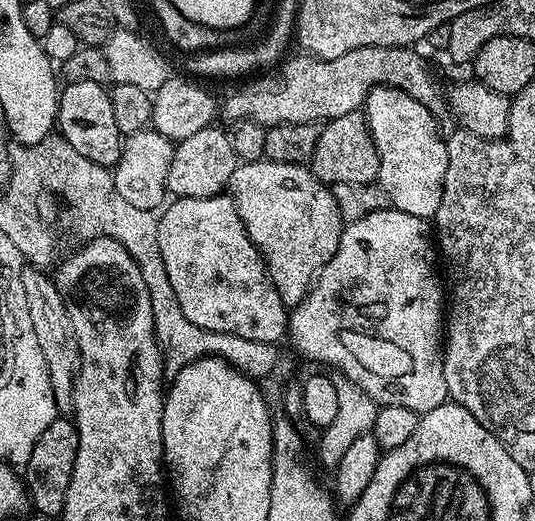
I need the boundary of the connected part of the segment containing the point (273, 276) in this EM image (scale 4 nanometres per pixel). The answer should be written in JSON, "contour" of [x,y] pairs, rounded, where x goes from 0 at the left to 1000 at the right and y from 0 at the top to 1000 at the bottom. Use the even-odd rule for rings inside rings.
{"contour":[[[492,303],[467,313],[445,311],[439,332],[432,332],[428,342],[424,372],[447,409],[447,424],[454,424],[462,455],[469,455],[484,478],[503,536],[518,549],[521,570],[533,580],[535,591],[553,589],[585,549],[593,522],[611,509],[611,501],[619,501],[626,478],[634,478],[641,422],[621,365],[593,345],[576,319]]]}

